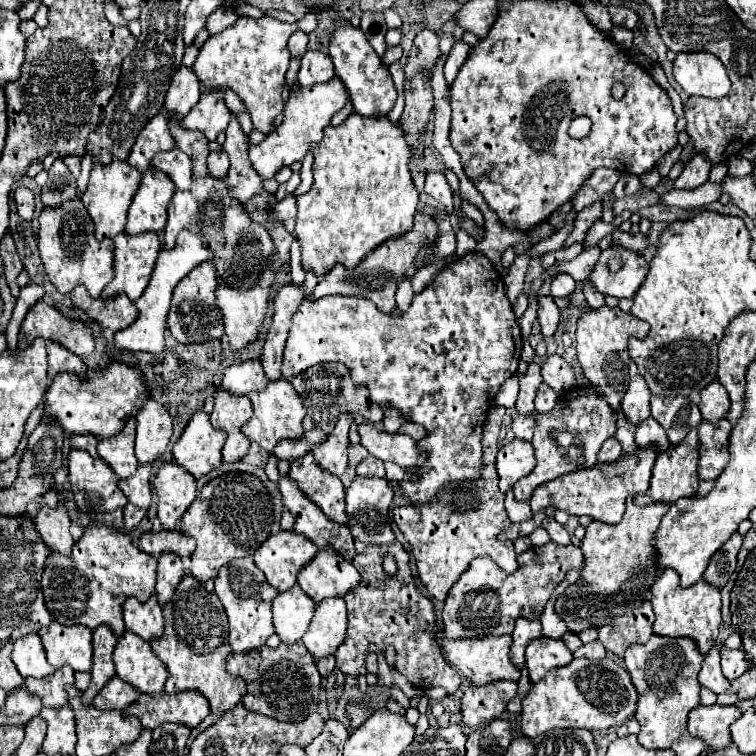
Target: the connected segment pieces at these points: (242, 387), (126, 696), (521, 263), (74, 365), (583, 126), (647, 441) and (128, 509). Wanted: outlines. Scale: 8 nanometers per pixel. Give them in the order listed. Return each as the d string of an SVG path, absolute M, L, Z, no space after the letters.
M245 360L245 362L239 362L239 364L233 364L233 366L225 368L221 384L231 394L241 396L241 394L265 390L269 380L265 378L261 360Z
M115 676L103 686L101 694L97 694L97 698L93 700L93 706L97 706L99 710L123 710L129 704L133 704L137 696L139 692L133 690L129 682L121 682L121 678Z
M519 254L515 258L509 274L503 278L503 282L505 282L505 294L507 294L507 298L509 298L511 304L515 304L517 296L523 292L523 276L525 276L527 266L529 266L529 258L523 256L523 254Z
M47 342L47 354L49 354L49 380L53 380L59 372L75 372L77 376L85 376L85 362L77 358L77 354L69 354L65 346L57 342Z
M577 118L569 126L571 138L585 138L585 136L589 136L589 132L591 132L591 120L587 120L587 118Z
M647 418L645 422L641 422L641 426L637 426L635 442L641 448L647 448L653 444L653 446L657 446L657 452L663 452L669 448L669 440L665 436L665 430L661 430L661 424L653 422L653 418Z
M127 504L127 506L123 508L123 522L125 522L125 528L127 528L127 530L133 530L133 528L141 522L143 516L145 516L145 510L135 508L133 504Z

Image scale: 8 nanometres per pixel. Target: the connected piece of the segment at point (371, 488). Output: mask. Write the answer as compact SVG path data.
M355 476L353 484L345 492L347 502L347 516L349 516L349 528L353 536L357 536L363 542L381 542L389 544L395 542L395 534L389 524L389 506L393 502L393 490L389 488L389 482L383 478L363 478Z

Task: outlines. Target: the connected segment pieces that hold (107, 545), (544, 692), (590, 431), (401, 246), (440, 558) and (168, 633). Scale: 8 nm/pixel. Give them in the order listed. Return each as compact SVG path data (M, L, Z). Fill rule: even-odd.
M89 524L83 536L73 544L71 556L53 554L53 550L49 552L41 578L45 606L53 620L65 626L83 624L93 630L107 624L117 636L121 636L125 632L121 614L123 600L129 596L135 596L141 602L149 600L155 592L155 570L157 558L139 550L125 532Z
M573 658L563 668L553 668L543 680L531 686L523 698L521 732L535 738L553 728L587 728L601 730L621 726L637 708L637 690L625 666L611 658L593 662L589 658Z
M585 388L577 398L559 398L557 406L549 414L535 414L535 436L531 440L535 448L537 466L531 474L521 478L513 486L513 494L517 502L527 502L531 492L541 484L553 478L559 478L567 472L589 468L597 462L597 452L601 444L615 434L615 416L607 406L605 398L597 396L595 390Z
M417 212L415 214L415 224L409 230L409 234L401 234L401 238L391 238L389 242L377 246L377 250L373 250L373 254L367 254L359 262L359 266L355 266L353 270L345 270L345 266L333 266L333 270L329 270L325 276L321 276L321 282L315 286L309 300L317 300L317 298L327 296L327 294L359 296L359 298L371 300L381 312L391 312L395 308L397 282L403 278L407 268L411 266L415 254L427 242L431 242L435 236L437 236L437 222L431 216Z
M504 407L489 409L487 422L483 426L483 430L485 430L483 432L485 470L483 470L483 478L477 484L449 486L447 490L441 492L439 500L433 500L423 506L407 504L407 506L393 508L395 524L399 526L399 530L407 538L407 542L411 544L411 552L417 560L419 578L427 586L429 594L437 600L445 600L449 588L457 582L461 572L477 556L483 556L483 554L491 556L493 562L497 562L497 566L507 574L513 574L517 570L517 560L515 560L517 554L515 554L513 546L507 548L507 544L497 538L499 532L511 524L511 520L505 512L505 506L503 506L505 496L501 494L501 490L497 486L499 478L495 472L495 452L497 452L497 444L499 444L497 430L501 428L505 410Z
M185 574L173 598L163 606L163 616L163 636L153 638L149 644L169 670L165 692L175 694L181 690L199 690L203 696L207 696L213 712L231 710L247 690L245 680L227 674L225 670L225 660L231 654L231 646L227 640L227 616L217 594L207 592L203 582L197 582L197 578L191 574Z

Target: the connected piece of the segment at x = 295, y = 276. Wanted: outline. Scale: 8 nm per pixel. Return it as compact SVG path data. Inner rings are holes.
M295 235L290 248L290 271L292 282L295 282L295 284L304 283L305 272L301 264L300 245Z

